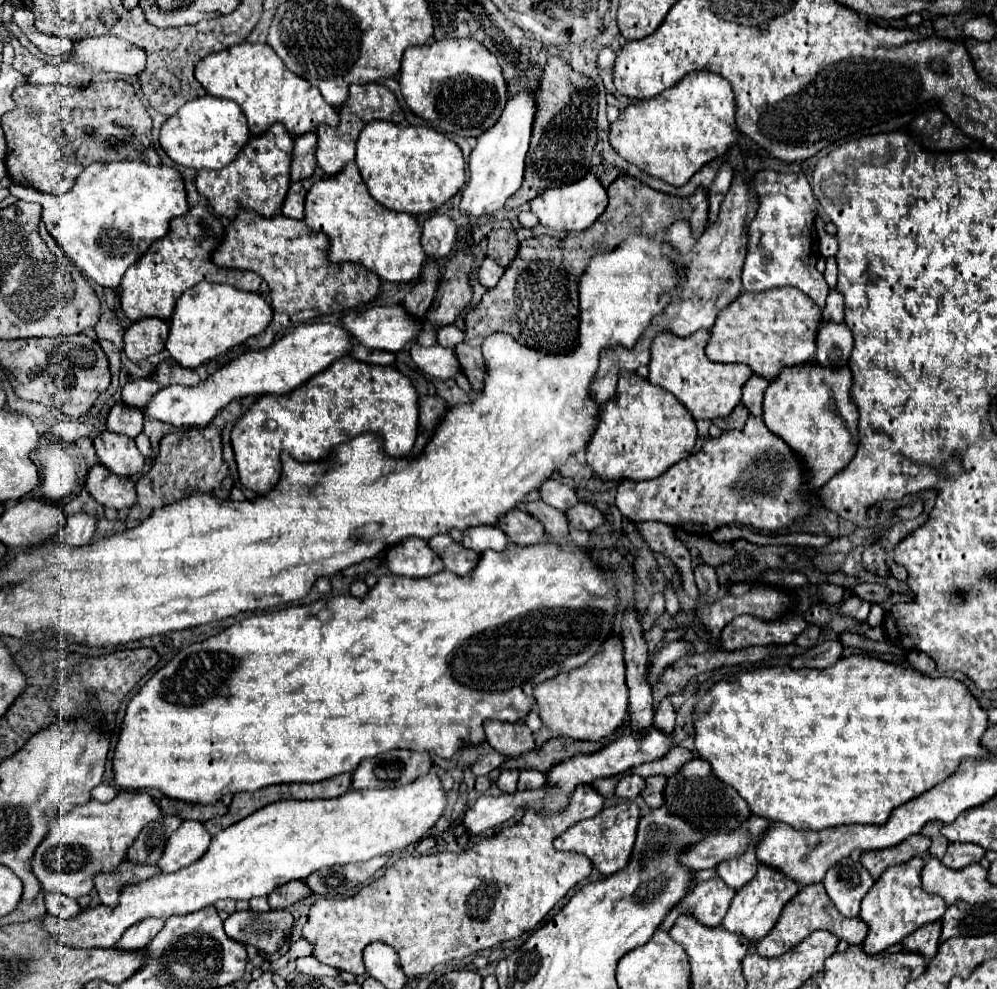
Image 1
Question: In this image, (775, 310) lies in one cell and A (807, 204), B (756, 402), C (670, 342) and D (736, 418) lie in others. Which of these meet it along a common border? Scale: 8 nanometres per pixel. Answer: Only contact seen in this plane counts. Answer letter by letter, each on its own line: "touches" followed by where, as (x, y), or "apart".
A: touches (786, 285)
B: touches (762, 377)
C: touches (723, 362)
D: apart

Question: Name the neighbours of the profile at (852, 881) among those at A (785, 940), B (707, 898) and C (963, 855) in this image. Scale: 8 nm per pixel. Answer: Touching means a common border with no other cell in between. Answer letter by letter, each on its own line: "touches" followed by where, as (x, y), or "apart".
A: touches (834, 904)
B: apart
C: apart

